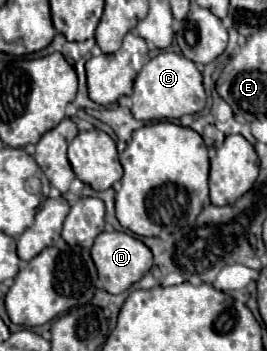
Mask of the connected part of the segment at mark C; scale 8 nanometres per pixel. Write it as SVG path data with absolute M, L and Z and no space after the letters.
M160 52L154 56L134 80L132 114L136 120L178 120L184 114L196 114L206 106L206 92L202 86L202 74L196 64L176 52Z

